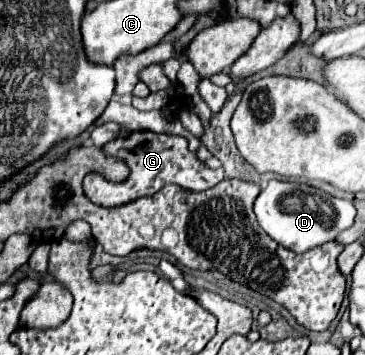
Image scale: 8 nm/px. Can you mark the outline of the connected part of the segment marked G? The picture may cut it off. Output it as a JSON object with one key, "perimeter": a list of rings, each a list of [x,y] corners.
{"perimeter":[[[134,130],[126,136],[118,136],[102,146],[106,156],[118,158],[128,164],[130,176],[124,182],[110,182],[100,172],[90,172],[84,178],[86,196],[100,206],[122,206],[140,196],[152,196],[162,190],[166,184],[178,184],[192,192],[202,192],[216,186],[222,178],[222,170],[210,170],[194,154],[188,152],[188,140],[176,134],[156,134],[152,130]]]}

